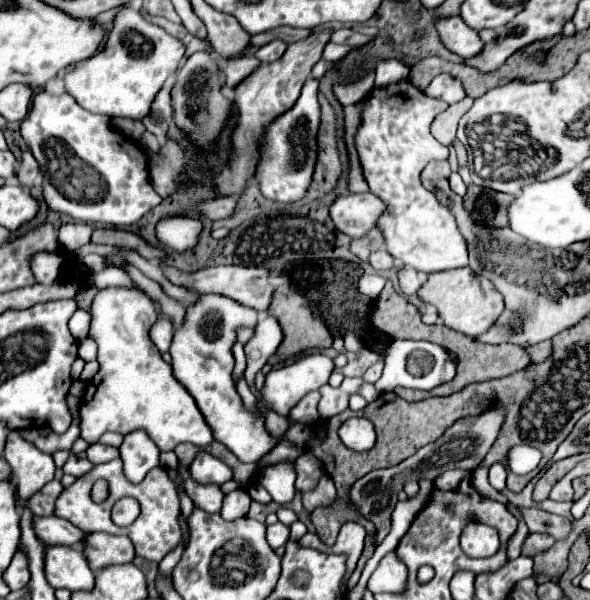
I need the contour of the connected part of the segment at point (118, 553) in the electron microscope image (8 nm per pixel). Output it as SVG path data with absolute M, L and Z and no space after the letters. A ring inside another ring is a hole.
M87 533L87 543L83 543L83 551L93 571L101 571L103 567L111 565L133 563L135 557L135 547L131 539L107 533Z

